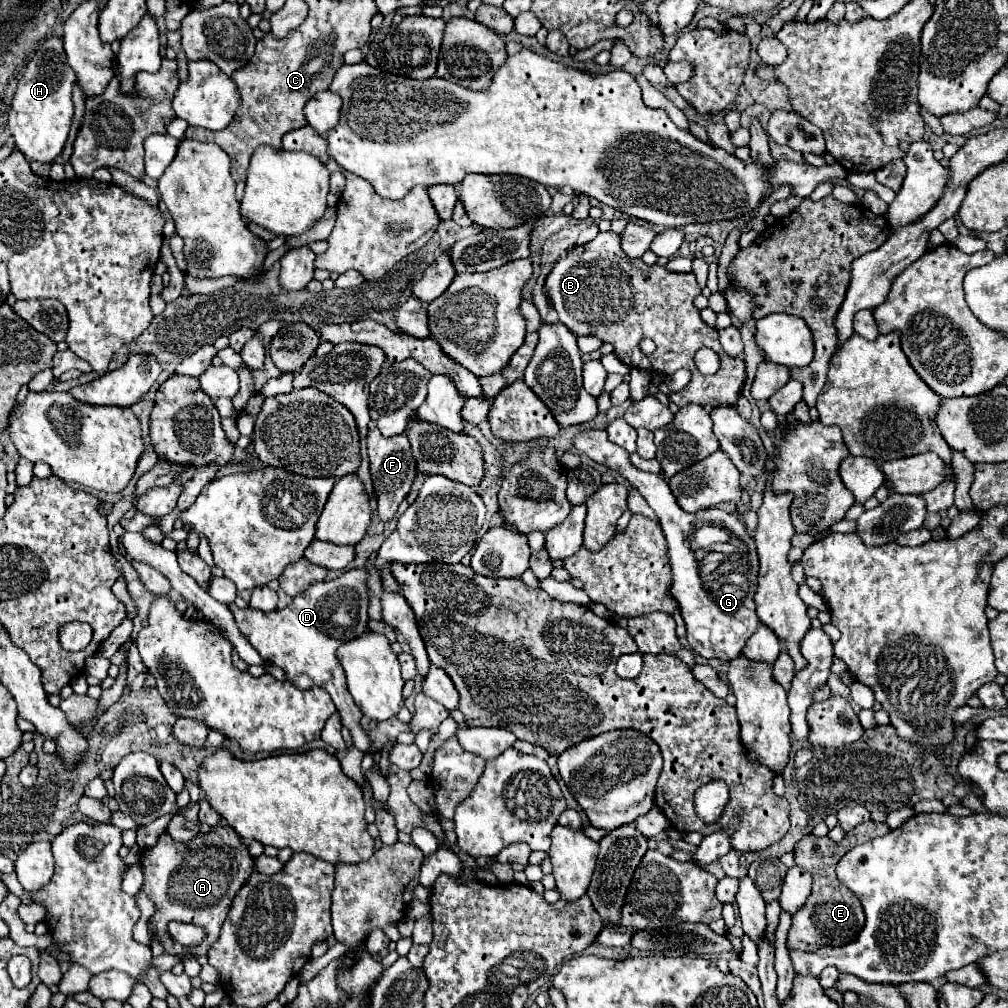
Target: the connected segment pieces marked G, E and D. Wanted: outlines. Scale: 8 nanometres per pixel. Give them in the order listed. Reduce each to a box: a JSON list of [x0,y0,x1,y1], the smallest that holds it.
[[575,430,761,660],[787,834,865,952],[231,568,371,752]]

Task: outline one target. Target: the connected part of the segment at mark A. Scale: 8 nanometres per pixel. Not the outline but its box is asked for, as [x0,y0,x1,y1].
[141,826,253,954]

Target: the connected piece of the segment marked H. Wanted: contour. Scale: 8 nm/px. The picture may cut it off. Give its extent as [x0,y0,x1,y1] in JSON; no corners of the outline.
[9,36,75,162]

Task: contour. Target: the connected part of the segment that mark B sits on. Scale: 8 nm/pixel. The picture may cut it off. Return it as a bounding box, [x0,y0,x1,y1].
[543,232,745,408]

